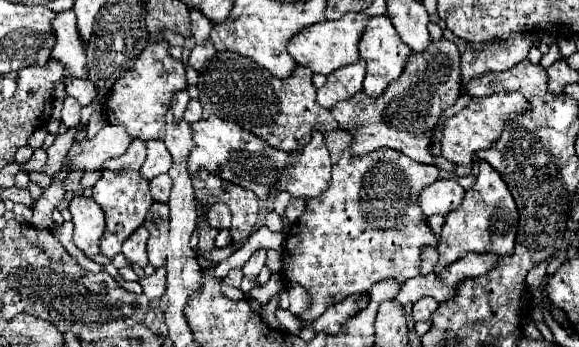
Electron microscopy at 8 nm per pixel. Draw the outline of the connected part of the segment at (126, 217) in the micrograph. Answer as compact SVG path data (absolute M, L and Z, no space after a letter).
M104 170L102 178L100 176L100 171L85 173L80 185L86 189L92 188L96 184L92 198L102 206L102 210L106 214L106 228L104 228L104 234L100 238L100 254L104 254L106 258L114 258L120 252L126 238L132 236L140 228L140 224L144 222L144 218L150 210L152 198L150 198L150 192L148 192L148 180L142 178L142 174L136 172L136 170L132 170L132 172L130 170L128 172Z

